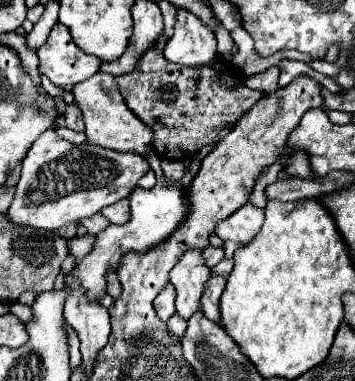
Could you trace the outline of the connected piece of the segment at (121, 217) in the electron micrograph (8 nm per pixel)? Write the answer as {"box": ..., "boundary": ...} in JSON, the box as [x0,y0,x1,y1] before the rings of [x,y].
{"box":[102,198,130,224],"boundary":[[[124,198],[112,206],[106,206],[102,214],[112,222],[112,224],[126,224],[130,218],[130,202]]]}

